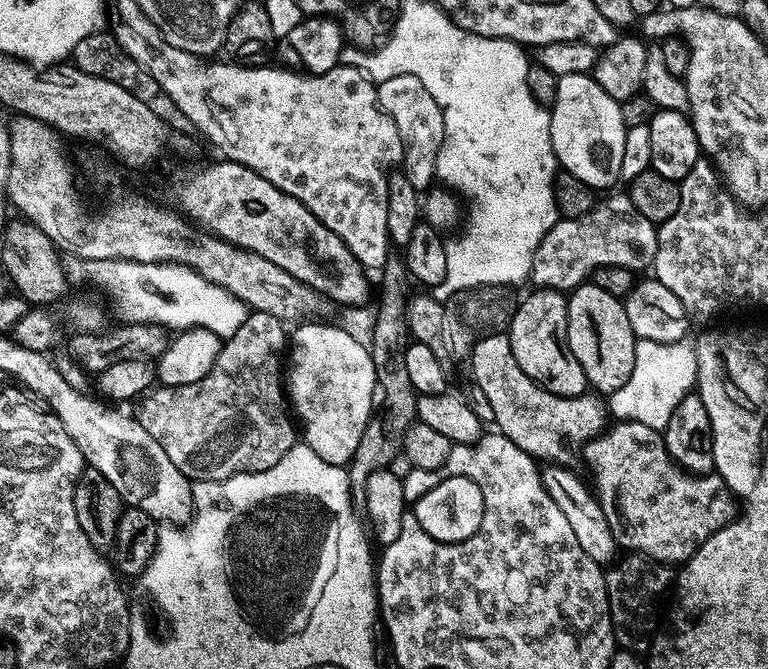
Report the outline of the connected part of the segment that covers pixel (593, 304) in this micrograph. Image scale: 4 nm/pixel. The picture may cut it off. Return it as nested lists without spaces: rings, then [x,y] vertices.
[[[591,282],[579,284],[567,297],[568,302],[568,345],[578,358],[589,385],[597,393],[611,394],[618,391],[630,378],[634,370],[634,358],[638,341],[626,318],[621,297],[606,294],[602,286]]]

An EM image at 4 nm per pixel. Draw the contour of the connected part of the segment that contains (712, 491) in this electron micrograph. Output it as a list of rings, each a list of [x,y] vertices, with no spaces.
[[[622,420],[605,427],[599,436],[592,437],[582,449],[584,460],[596,475],[594,495],[600,502],[602,514],[609,523],[617,545],[632,554],[662,560],[669,566],[679,565],[690,557],[733,519],[734,497],[720,476],[694,476],[685,472],[664,448],[664,437],[657,429],[642,426],[633,420]]]

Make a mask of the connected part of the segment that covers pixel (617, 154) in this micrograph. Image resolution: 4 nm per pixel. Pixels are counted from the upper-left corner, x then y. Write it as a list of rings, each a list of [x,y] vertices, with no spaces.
[[[566,74],[557,77],[558,93],[555,94],[555,102],[551,105],[551,145],[557,163],[567,172],[574,174],[580,181],[585,182],[593,190],[608,188],[615,181],[618,182],[621,172],[622,156],[624,156],[624,144],[627,128],[621,114],[621,103],[610,98],[610,94],[602,88],[593,75]]]

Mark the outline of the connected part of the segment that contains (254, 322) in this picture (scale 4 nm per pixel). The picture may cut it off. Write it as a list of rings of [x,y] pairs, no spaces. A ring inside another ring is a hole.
[[[249,311],[244,325],[233,336],[227,337],[221,343],[216,365],[212,367],[210,374],[206,374],[206,378],[177,388],[157,387],[155,390],[149,391],[139,401],[139,404],[141,403],[140,412],[138,411],[140,424],[150,434],[150,438],[154,438],[154,442],[158,442],[158,446],[162,446],[162,450],[166,450],[166,455],[170,457],[170,462],[174,462],[174,466],[178,466],[178,470],[182,470],[182,474],[187,476],[189,481],[225,480],[231,476],[236,476],[240,472],[270,470],[270,466],[274,466],[278,462],[278,458],[282,458],[282,454],[286,454],[286,450],[290,450],[298,442],[298,428],[290,415],[290,404],[286,399],[286,388],[282,383],[282,356],[280,360],[280,351],[283,348],[285,351],[286,348],[286,332],[284,336],[284,324],[279,320],[280,318],[275,312]]]

